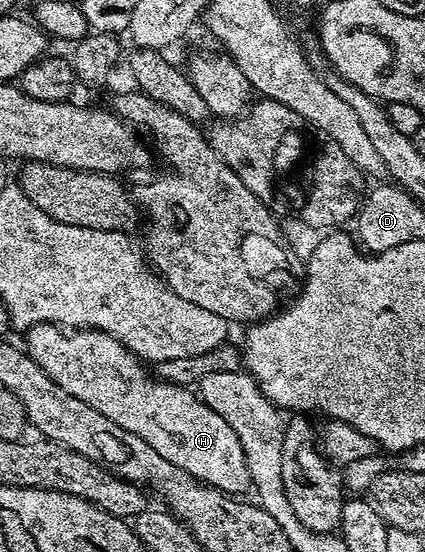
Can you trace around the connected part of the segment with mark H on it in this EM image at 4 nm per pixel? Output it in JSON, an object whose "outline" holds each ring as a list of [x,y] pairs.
{"outline":[[[37,323],[25,335],[26,354],[32,356],[60,389],[72,393],[72,397],[80,397],[84,405],[92,405],[108,421],[116,421],[120,429],[144,437],[160,457],[172,461],[172,465],[180,465],[184,473],[192,473],[201,483],[235,497],[241,496],[241,491],[251,490],[250,470],[240,437],[189,386],[167,383],[151,372],[150,376],[146,372],[147,364],[106,331]]]}

